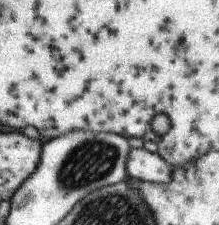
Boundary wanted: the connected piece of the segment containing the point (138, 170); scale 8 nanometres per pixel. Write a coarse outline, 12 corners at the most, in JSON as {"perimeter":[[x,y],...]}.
{"perimeter":[[129,148],[125,174],[132,181],[165,184],[171,166],[157,153]]}

